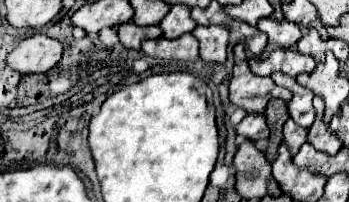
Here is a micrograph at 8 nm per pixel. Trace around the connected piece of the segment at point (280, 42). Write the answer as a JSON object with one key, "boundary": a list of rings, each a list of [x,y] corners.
{"boundary":[[[266,17],[266,19],[260,19],[258,21],[258,29],[262,33],[268,35],[270,43],[278,45],[278,47],[292,47],[298,43],[298,39],[302,37],[302,27],[296,25],[296,23],[290,23],[290,21],[276,21],[272,17]]]}

